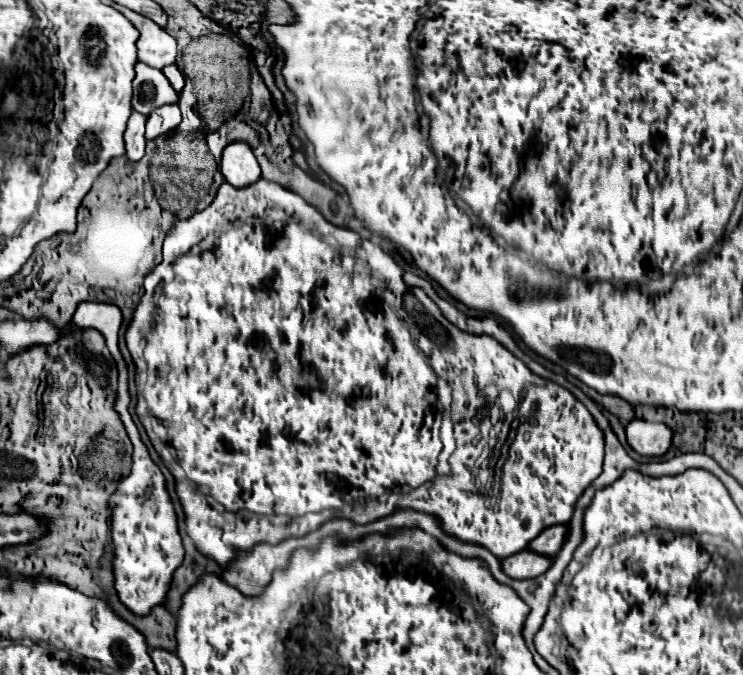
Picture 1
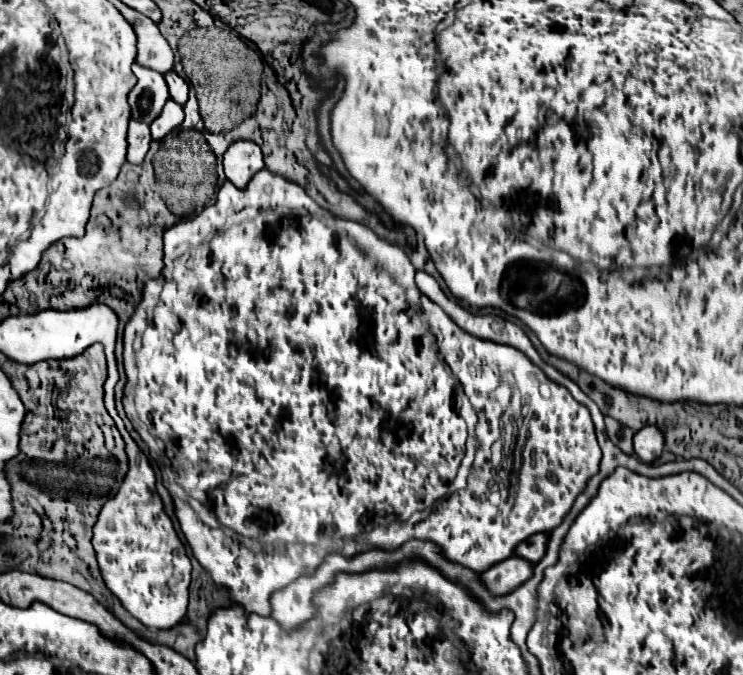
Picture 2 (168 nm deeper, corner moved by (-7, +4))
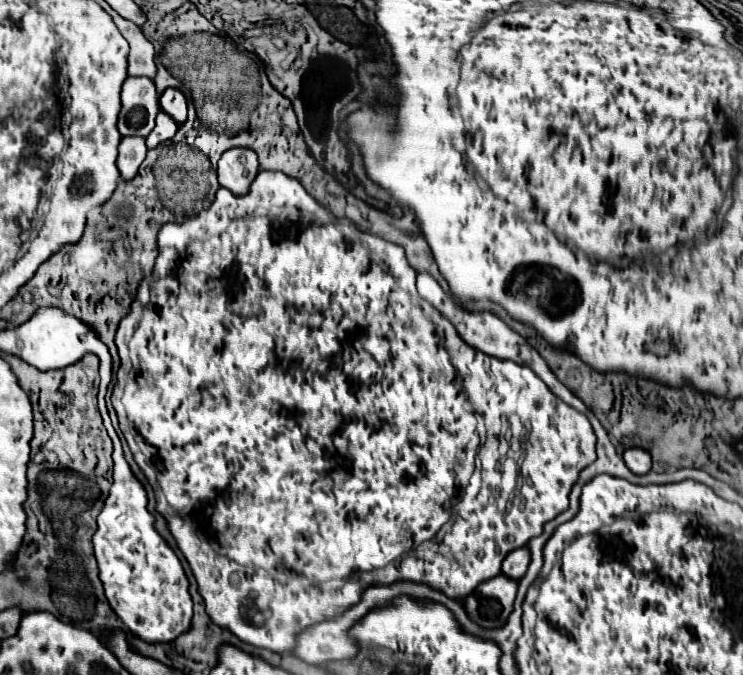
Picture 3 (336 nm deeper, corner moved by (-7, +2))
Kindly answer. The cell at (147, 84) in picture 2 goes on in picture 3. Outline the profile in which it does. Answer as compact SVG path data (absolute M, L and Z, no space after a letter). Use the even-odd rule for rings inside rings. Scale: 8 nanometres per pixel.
M127 78L121 90L117 130L121 136L147 136L155 126L159 96L151 78Z

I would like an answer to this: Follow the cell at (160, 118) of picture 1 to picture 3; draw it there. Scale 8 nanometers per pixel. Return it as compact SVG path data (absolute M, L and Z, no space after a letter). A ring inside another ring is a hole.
M159 110L157 114L157 120L155 120L155 128L153 132L147 136L147 148L157 148L159 144L171 140L177 132L177 124L173 122L173 118L169 114L165 114L163 110Z

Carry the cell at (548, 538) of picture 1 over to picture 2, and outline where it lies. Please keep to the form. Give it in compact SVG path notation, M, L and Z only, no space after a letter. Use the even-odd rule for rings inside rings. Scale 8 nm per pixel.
M543 532L537 536L531 536L529 540L521 542L515 548L515 554L529 560L529 562L537 562L537 560L541 560L541 556L545 556L545 540L549 540L549 536Z

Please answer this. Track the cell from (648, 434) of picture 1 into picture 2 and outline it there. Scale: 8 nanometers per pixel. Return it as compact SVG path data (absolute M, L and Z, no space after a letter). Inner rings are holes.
M645 426L641 432L635 432L633 448L643 462L655 462L665 448L665 436L657 426Z

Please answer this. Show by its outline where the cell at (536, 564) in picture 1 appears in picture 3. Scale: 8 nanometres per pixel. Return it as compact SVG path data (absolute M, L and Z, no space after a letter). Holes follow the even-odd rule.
M499 574L489 582L483 582L473 590L463 606L469 618L481 628L501 628L513 612L513 600L517 594L517 582Z

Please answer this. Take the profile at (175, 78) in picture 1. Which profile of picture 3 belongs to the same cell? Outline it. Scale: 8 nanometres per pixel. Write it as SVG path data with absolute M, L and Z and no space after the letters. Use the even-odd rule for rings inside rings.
M167 88L161 98L159 98L159 106L163 112L167 112L179 126L187 120L187 100L185 96L175 90L175 88Z

